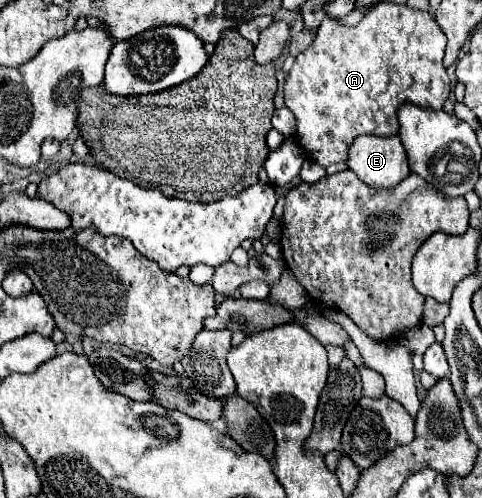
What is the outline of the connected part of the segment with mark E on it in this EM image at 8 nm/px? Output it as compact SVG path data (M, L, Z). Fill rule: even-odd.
M357 136L349 148L347 166L361 182L375 188L391 188L407 174L407 158L399 136Z

